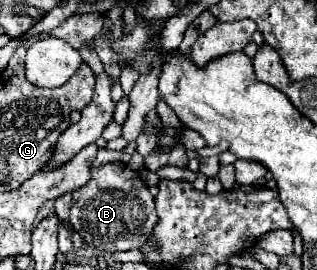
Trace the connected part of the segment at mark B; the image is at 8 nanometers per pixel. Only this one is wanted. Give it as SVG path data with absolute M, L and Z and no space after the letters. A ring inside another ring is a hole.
M121 161L93 169L91 181L73 193L69 213L73 231L77 231L87 245L103 253L141 249L141 245L147 243L147 237L151 237L157 219L155 199L145 187L141 175Z

